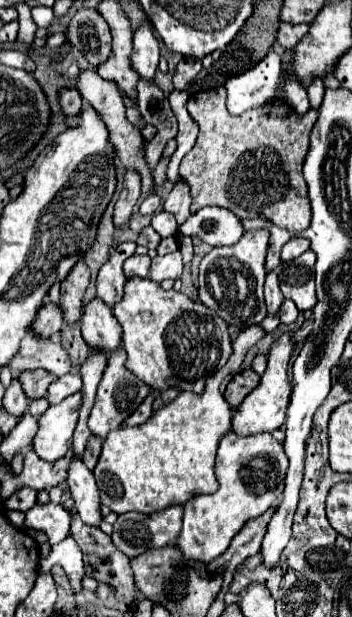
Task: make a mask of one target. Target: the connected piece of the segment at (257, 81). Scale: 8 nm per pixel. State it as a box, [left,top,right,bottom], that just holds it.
[225,51,281,115]

